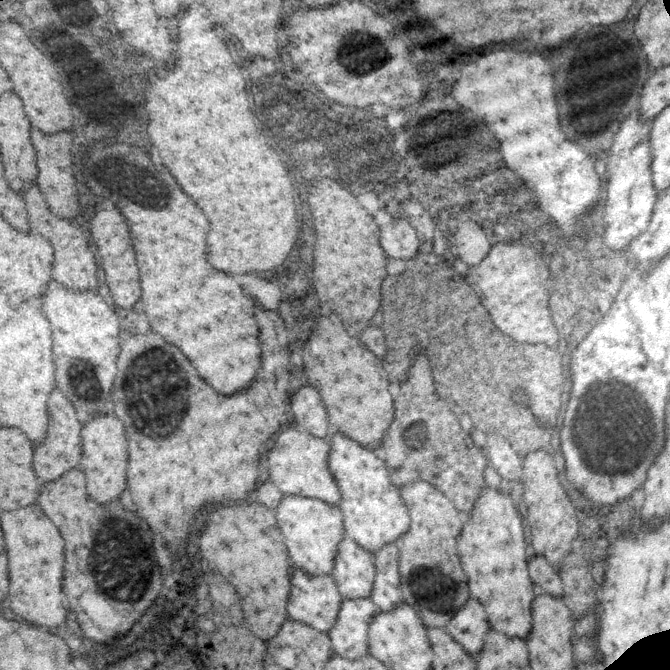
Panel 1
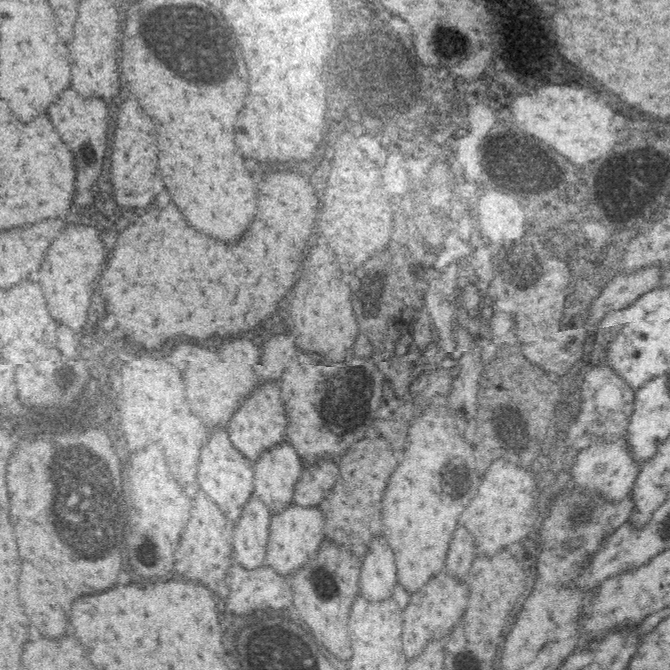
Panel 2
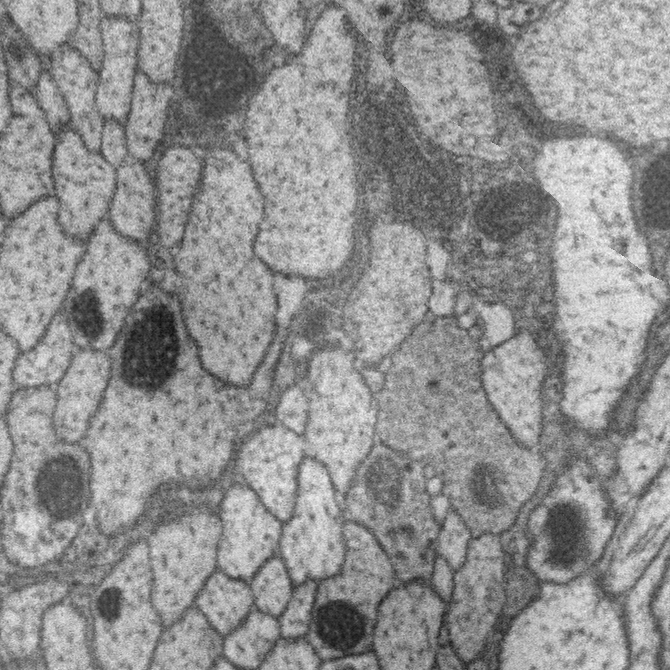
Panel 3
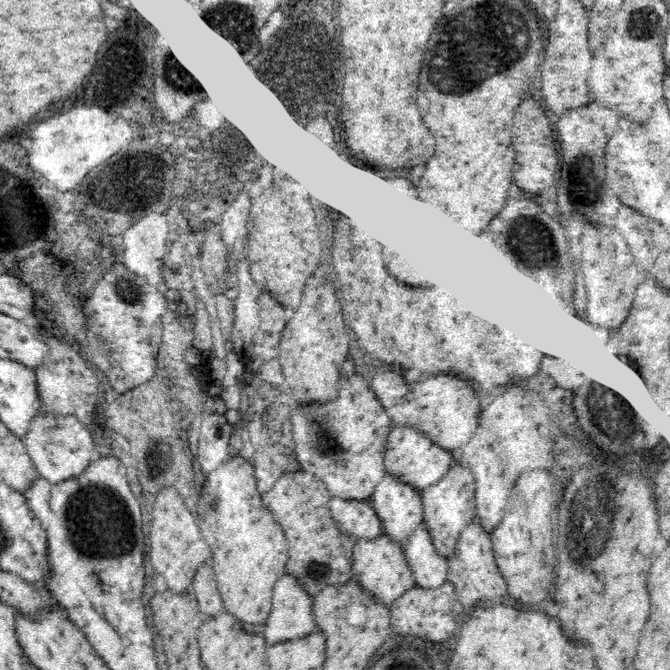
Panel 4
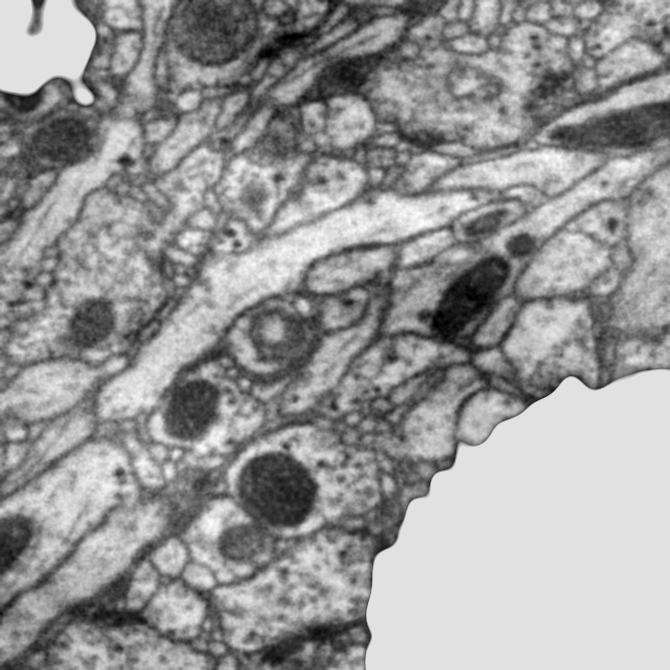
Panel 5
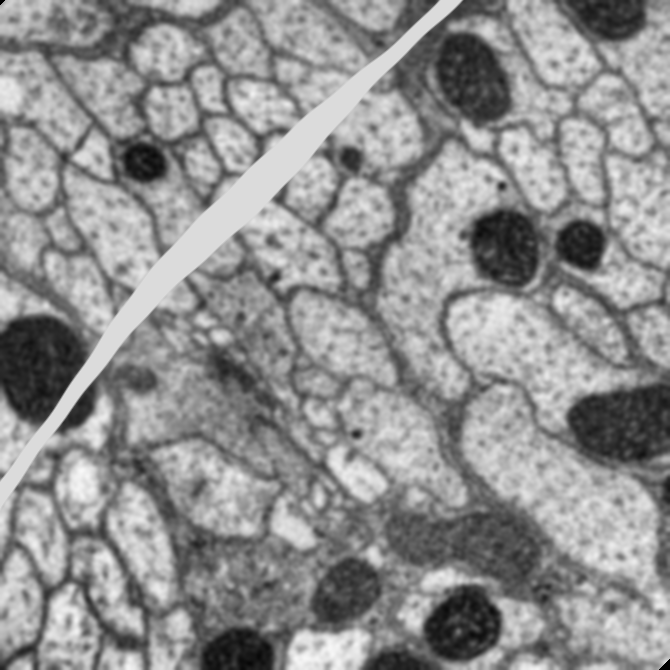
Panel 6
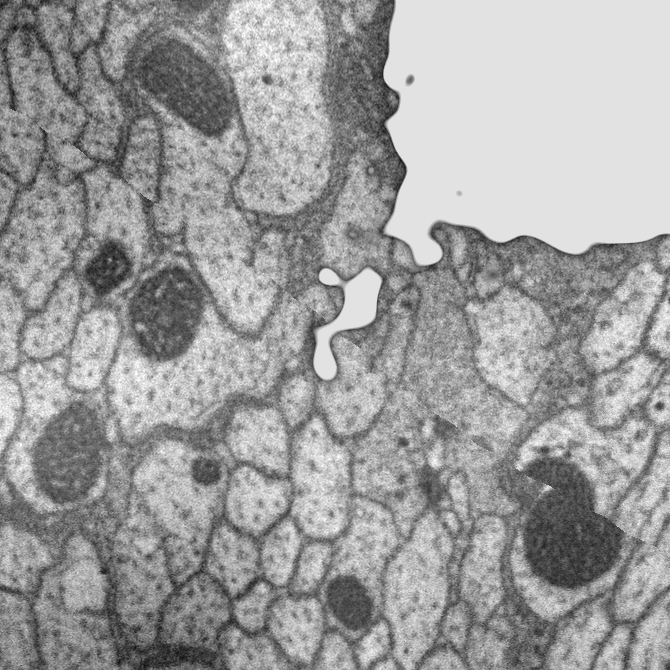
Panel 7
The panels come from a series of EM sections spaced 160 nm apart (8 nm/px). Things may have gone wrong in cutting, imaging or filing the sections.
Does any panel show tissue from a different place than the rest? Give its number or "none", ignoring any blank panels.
5

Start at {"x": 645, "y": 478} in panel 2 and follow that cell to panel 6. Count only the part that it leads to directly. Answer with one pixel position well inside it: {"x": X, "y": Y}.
{"x": 36, "y": 528}

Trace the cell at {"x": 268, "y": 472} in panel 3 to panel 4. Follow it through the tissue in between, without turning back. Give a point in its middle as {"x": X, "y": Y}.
{"x": 443, "y": 407}

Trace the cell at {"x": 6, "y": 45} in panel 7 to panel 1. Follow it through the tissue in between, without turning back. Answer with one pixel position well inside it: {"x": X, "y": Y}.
{"x": 19, "y": 261}

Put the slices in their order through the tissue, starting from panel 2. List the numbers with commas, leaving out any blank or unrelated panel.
2, 4, 6, 7, 1, 3

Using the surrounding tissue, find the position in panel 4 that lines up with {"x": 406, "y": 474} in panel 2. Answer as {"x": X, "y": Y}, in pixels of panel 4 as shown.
{"x": 258, "y": 494}

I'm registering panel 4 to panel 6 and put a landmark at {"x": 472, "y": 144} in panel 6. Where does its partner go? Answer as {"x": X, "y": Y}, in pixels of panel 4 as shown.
{"x": 557, "y": 385}

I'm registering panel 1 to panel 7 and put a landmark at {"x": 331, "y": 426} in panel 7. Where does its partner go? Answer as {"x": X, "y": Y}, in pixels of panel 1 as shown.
{"x": 347, "y": 417}

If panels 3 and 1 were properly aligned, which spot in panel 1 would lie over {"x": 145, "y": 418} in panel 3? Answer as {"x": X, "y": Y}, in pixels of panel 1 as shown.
{"x": 179, "y": 478}

